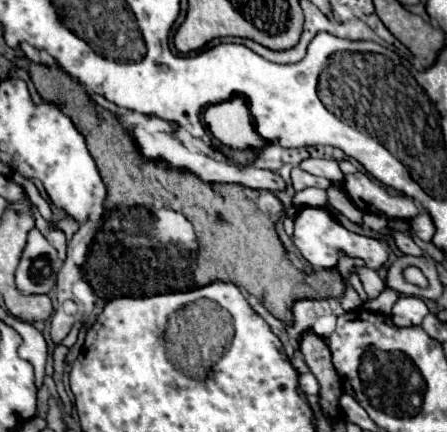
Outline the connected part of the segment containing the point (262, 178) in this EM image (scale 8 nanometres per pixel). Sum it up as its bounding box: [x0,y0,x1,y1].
[131,126,285,192]

